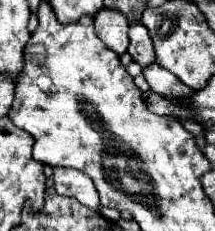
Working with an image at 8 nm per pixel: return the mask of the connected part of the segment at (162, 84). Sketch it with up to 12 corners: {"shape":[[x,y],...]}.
{"shape":[[157,62],[143,68],[151,90],[161,96],[187,98],[191,90],[179,84]]}

